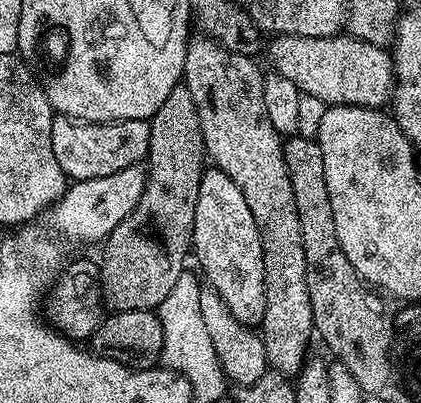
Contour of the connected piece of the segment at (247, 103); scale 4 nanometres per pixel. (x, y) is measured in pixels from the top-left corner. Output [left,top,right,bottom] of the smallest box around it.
[182,35,313,375]

